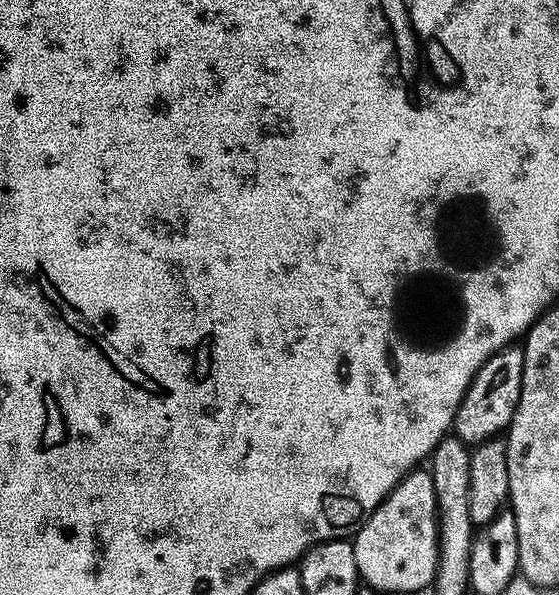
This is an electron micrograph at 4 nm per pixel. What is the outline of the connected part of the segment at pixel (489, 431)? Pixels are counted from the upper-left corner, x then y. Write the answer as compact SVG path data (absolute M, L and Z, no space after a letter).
M506 345L492 355L475 373L463 401L453 418L452 432L466 445L486 443L500 436L513 420L519 405L519 393L523 381L524 350L517 345Z

